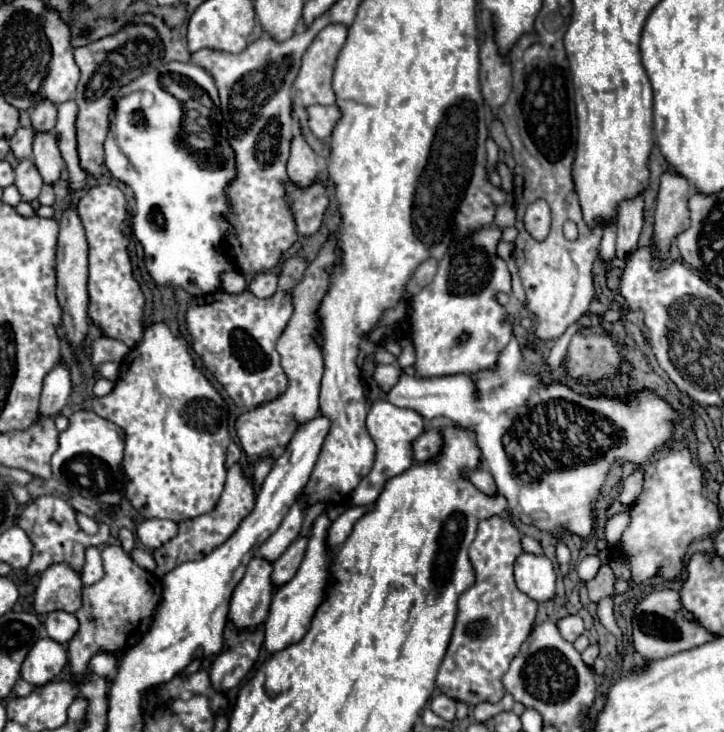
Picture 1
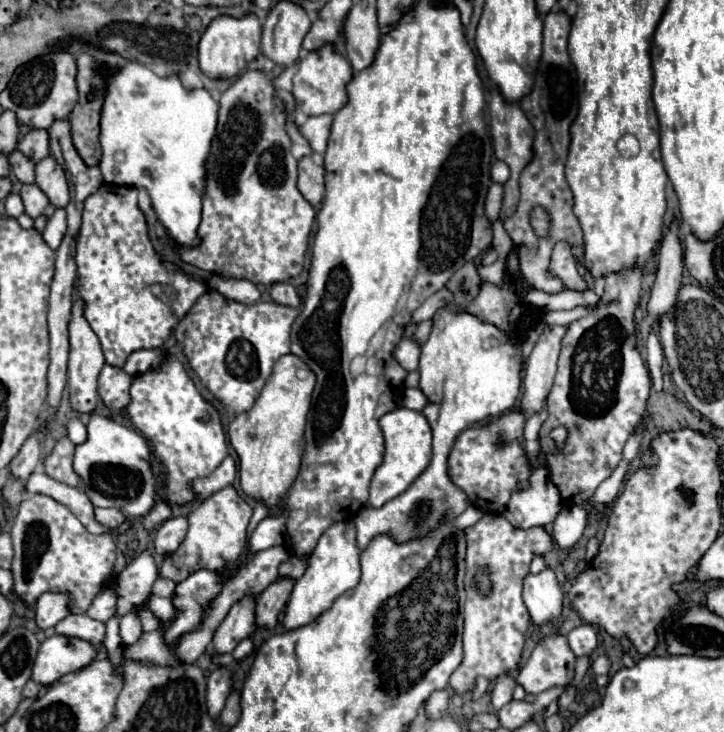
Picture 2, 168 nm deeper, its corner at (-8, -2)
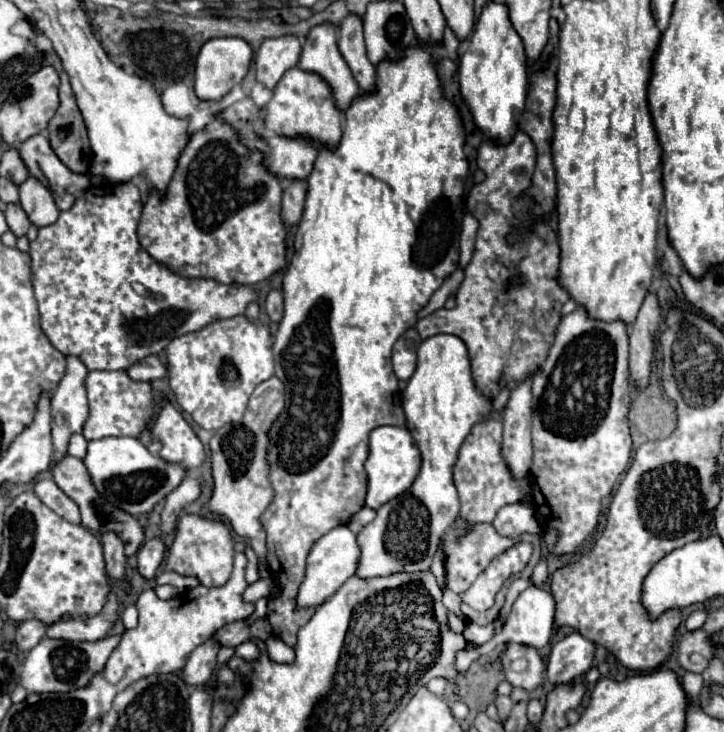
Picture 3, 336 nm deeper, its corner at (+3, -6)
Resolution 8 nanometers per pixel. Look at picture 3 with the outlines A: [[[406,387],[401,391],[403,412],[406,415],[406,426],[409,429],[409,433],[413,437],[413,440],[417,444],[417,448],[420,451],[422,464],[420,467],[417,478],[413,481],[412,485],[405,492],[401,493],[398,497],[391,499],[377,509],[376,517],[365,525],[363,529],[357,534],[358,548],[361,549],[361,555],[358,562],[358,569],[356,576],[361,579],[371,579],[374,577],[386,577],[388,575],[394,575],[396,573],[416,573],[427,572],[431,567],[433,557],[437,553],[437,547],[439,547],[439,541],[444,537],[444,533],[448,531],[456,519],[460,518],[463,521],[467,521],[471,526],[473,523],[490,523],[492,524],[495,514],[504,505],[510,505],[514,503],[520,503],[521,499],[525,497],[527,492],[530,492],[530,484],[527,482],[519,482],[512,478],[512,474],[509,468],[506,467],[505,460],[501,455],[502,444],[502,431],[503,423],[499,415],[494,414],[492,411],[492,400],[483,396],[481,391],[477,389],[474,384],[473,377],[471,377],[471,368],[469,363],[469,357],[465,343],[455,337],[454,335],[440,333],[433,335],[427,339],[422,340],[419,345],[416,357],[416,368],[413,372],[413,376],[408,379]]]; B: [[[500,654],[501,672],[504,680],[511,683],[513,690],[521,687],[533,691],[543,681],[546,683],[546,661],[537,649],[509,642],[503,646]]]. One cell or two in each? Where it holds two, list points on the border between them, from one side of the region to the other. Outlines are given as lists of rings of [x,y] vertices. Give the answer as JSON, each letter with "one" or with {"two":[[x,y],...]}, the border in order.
{"A":{"two":[[494,414],[479,420],[458,449],[453,468],[453,483],[459,502],[458,517]]},"B":"one"}

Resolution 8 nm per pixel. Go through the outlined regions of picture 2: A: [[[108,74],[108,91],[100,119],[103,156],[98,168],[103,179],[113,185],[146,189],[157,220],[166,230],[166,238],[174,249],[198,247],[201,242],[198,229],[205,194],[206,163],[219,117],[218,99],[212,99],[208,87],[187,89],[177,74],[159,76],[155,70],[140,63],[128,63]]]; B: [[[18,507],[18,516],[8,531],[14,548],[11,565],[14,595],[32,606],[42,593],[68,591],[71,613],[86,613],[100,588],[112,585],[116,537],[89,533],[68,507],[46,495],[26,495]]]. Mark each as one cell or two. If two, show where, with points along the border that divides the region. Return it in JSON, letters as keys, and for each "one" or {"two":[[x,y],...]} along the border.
{"A":"one","B":"one"}

